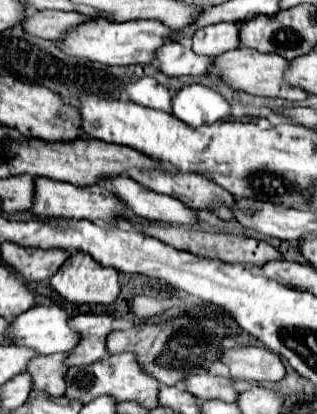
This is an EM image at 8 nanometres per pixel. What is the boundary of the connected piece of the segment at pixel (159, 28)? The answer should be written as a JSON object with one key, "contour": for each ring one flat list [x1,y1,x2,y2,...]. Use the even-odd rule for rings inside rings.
{"contour":[[90,20,90,22,82,22,80,26,74,26,74,30,66,30,66,36,58,42,58,48,68,56,76,56,76,58,84,58,84,60,100,62,108,66,150,64,158,46,166,44,166,40,170,40,172,34,176,32,170,30,168,26,162,26,160,22,150,22,150,20,134,20,126,24]]}

